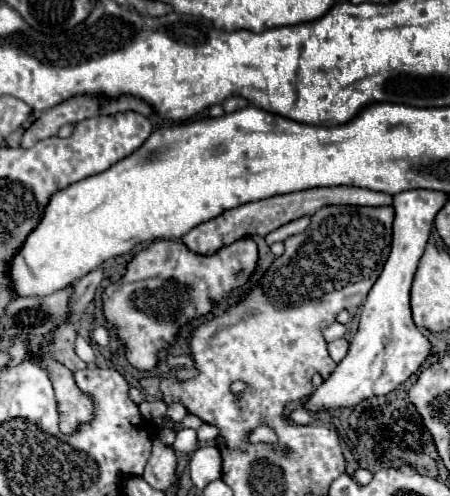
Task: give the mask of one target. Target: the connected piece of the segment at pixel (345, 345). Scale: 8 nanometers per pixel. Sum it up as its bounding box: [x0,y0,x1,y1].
[327,337,349,363]

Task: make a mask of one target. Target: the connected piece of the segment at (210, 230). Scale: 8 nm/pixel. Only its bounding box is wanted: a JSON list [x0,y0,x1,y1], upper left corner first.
[181,187,393,255]

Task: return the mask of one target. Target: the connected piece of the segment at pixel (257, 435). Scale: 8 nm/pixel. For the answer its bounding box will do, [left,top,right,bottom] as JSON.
[249,427,277,443]

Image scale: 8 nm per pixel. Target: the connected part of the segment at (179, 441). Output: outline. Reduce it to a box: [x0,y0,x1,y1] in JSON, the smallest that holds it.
[173,429,197,453]

